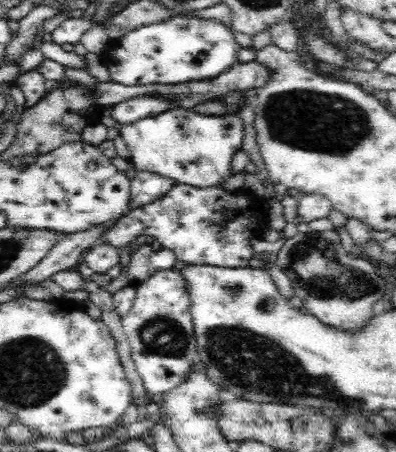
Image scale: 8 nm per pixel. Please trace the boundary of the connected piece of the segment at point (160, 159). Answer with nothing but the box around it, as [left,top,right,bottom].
[119,108,245,189]

